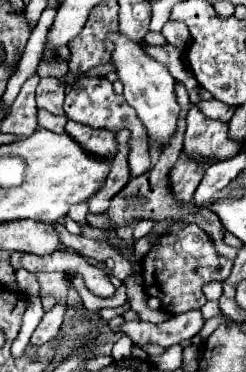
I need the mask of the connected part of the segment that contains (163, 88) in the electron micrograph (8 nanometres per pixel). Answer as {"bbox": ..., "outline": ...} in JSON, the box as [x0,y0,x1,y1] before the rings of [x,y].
{"bbox":[106,31,180,145],"outline":[[[110,31],[106,39],[114,43],[112,65],[116,67],[118,81],[124,85],[124,97],[128,105],[136,109],[140,121],[148,129],[150,141],[158,141],[160,145],[164,145],[170,139],[170,135],[176,131],[176,119],[180,113],[180,105],[176,103],[176,95],[174,95],[174,77],[168,73],[168,69],[162,63],[158,63],[144,51],[142,43],[132,41],[122,31]]]}

